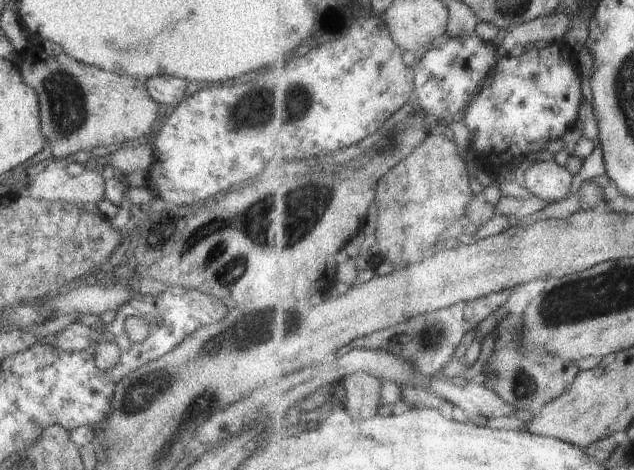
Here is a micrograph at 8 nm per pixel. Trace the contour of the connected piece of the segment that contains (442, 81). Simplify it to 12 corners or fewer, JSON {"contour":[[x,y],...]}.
{"contour":[[478,35],[446,38],[414,67],[417,105],[461,118],[503,54]]}

